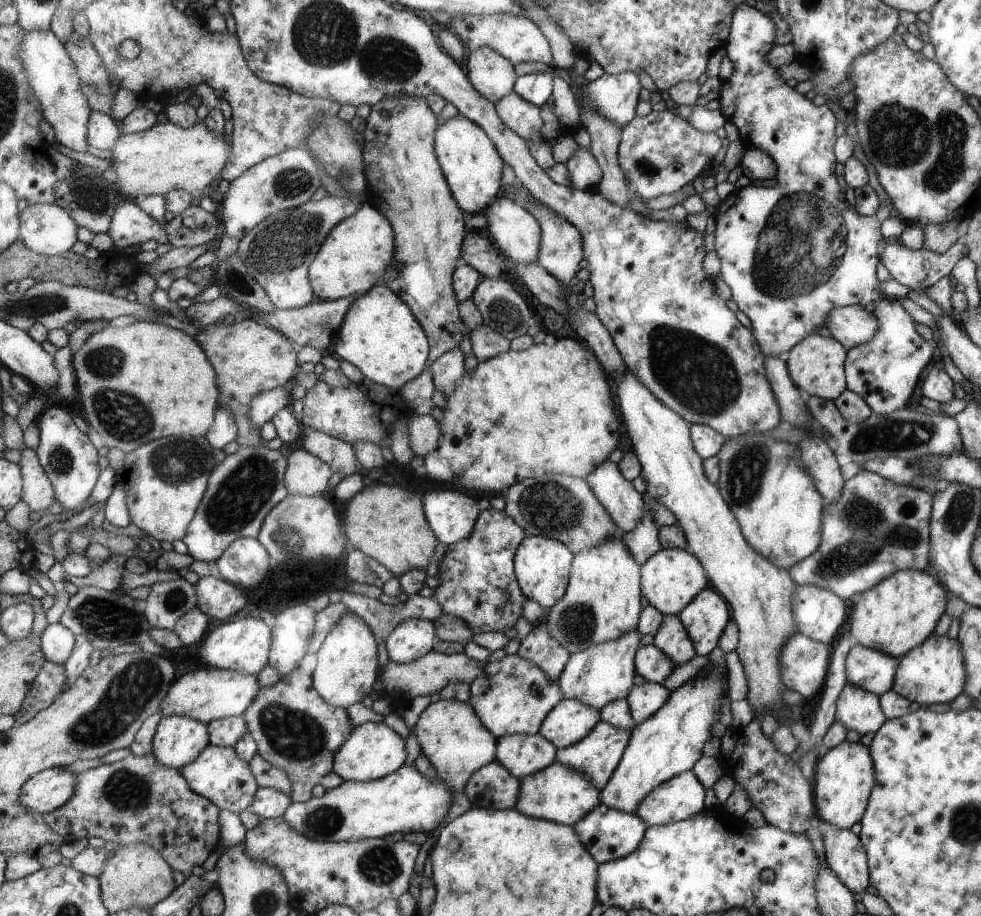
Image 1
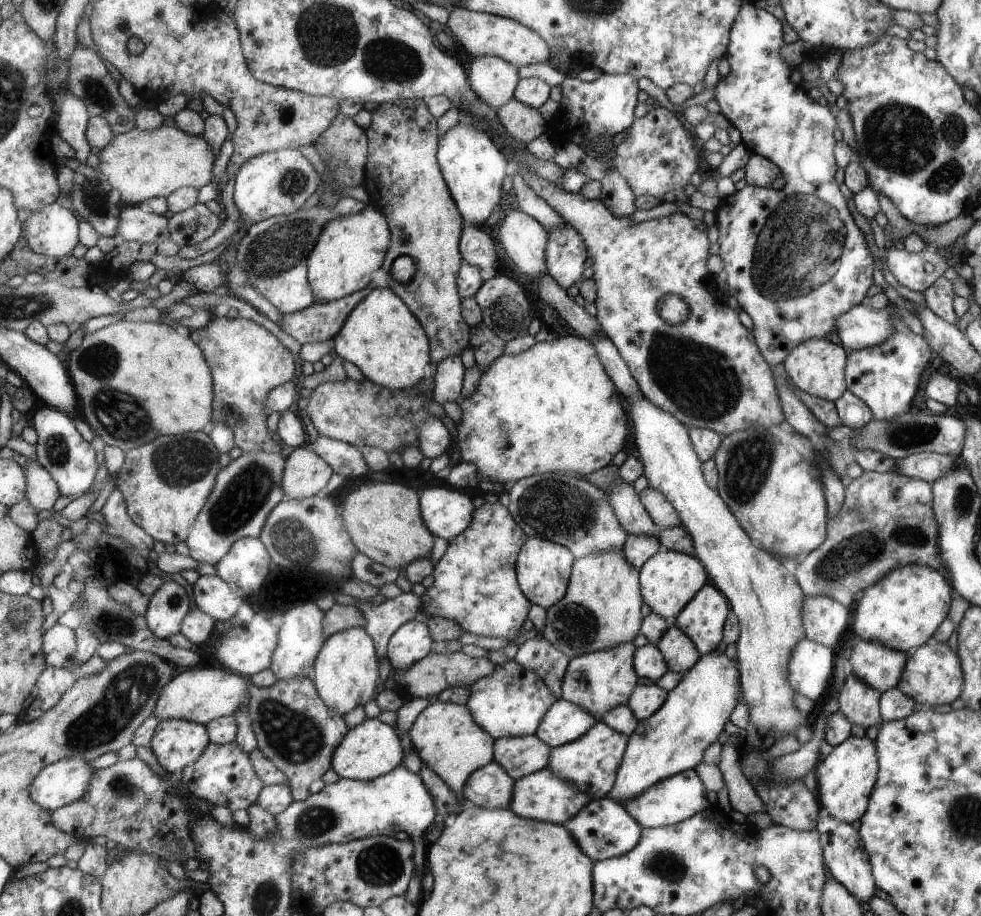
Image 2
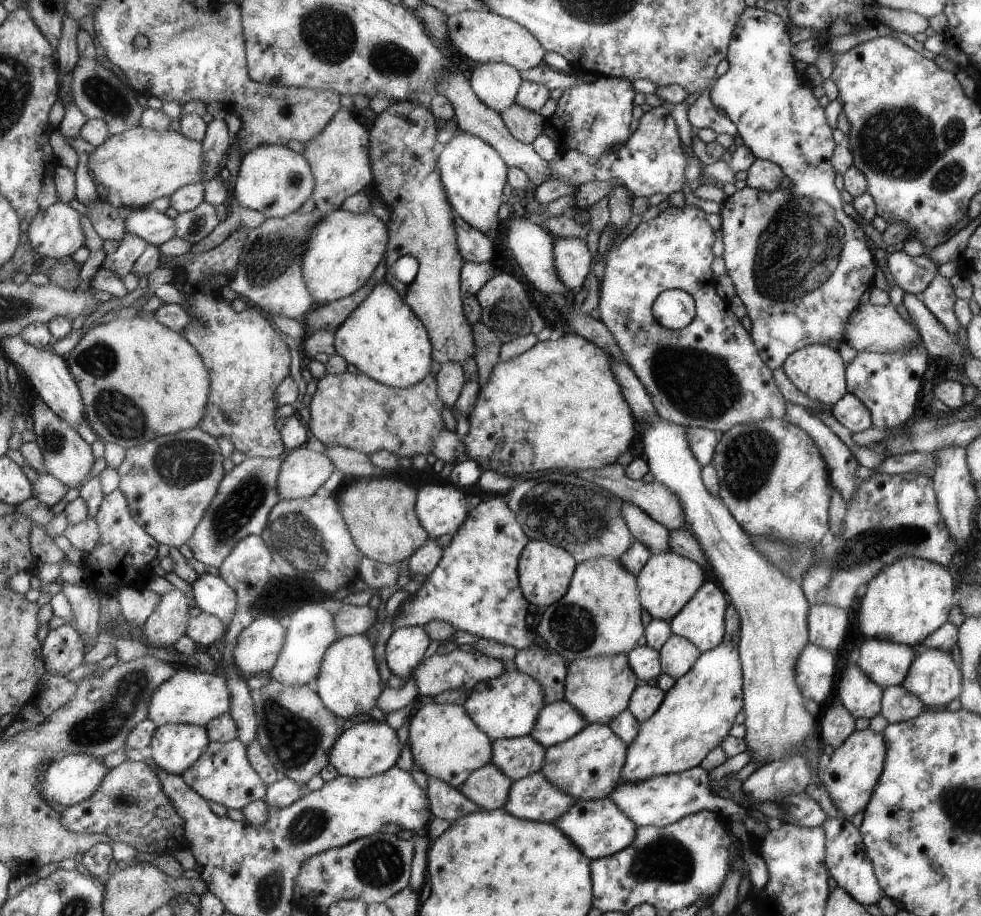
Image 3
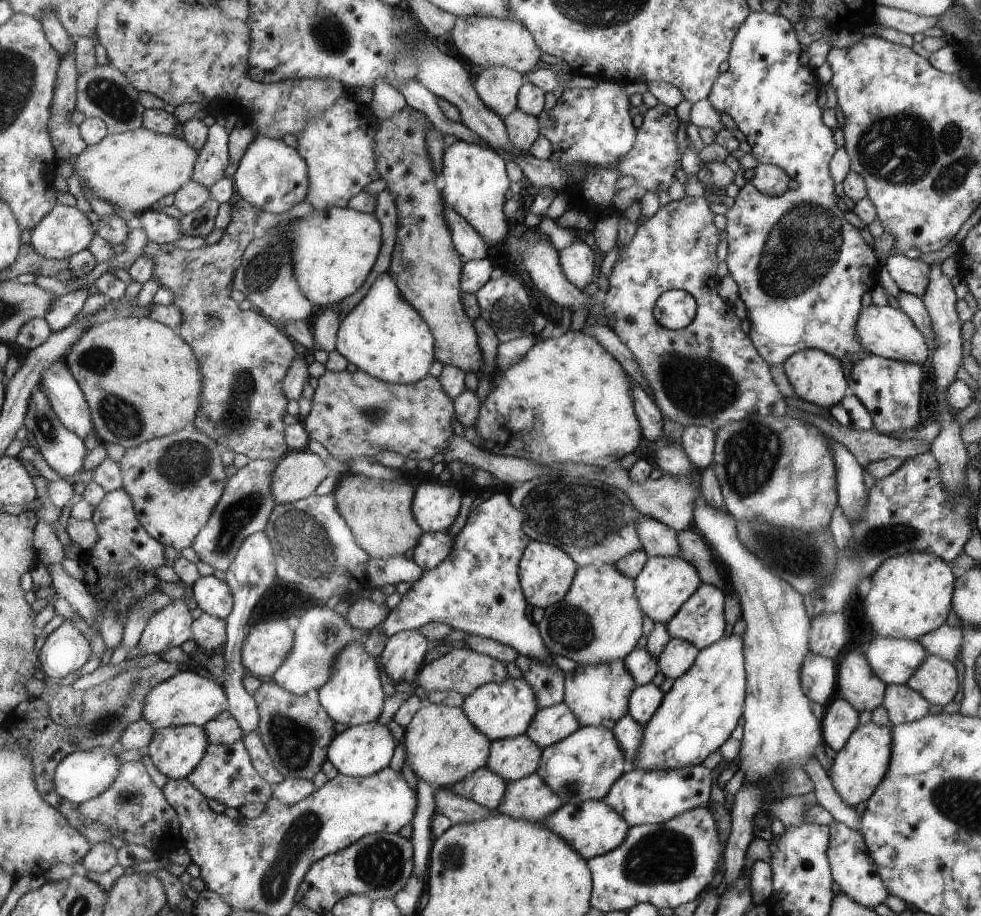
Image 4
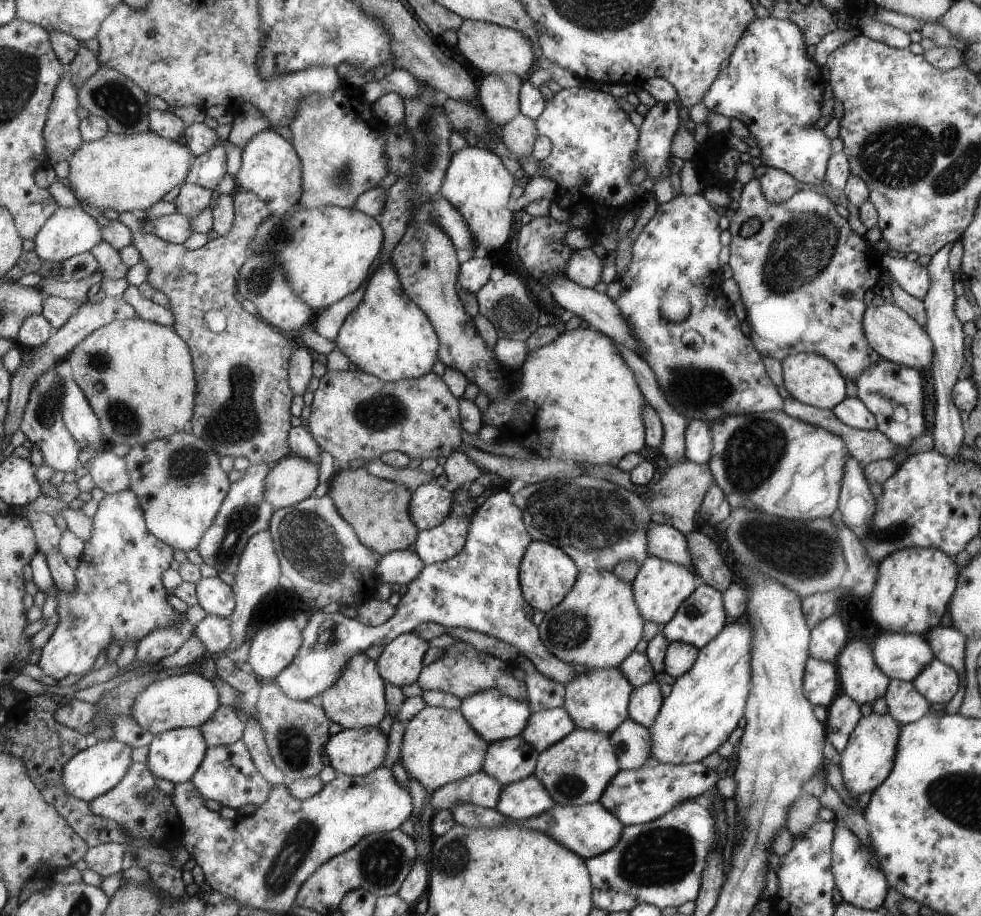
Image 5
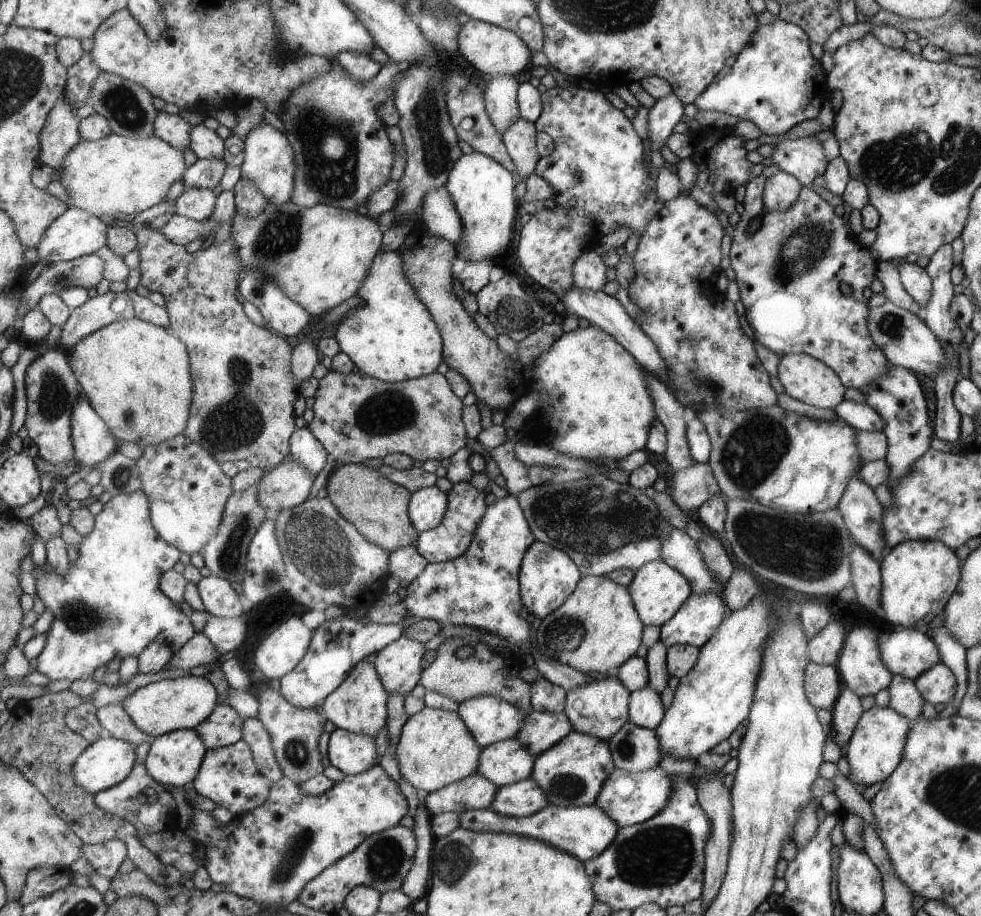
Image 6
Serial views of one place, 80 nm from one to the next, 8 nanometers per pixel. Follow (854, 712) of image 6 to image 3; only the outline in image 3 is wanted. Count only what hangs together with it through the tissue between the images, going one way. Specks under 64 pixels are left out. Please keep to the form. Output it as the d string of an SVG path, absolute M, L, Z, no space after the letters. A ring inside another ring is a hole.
M841 703L833 705L832 707L830 705L825 707L819 720L821 730L821 732L818 732L819 744L829 744L829 746L831 746L833 749L836 749L855 730L855 719Z

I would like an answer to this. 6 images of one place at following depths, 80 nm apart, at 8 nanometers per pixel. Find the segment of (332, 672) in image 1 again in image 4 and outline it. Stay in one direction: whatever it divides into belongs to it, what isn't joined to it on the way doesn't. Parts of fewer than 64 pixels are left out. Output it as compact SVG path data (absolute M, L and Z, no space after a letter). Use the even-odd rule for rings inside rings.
M357 641L346 646L337 655L330 679L318 690L321 704L337 722L348 726L379 720L387 697L380 669L381 664L365 650L363 642Z

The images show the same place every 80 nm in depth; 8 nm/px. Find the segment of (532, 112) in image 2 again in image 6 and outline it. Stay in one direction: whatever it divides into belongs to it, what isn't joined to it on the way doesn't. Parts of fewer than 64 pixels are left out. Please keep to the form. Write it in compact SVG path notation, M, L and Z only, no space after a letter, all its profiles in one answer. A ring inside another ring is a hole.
M519 118L501 133L507 154L513 161L515 174L523 180L534 172L540 157L536 151L536 132L532 122Z

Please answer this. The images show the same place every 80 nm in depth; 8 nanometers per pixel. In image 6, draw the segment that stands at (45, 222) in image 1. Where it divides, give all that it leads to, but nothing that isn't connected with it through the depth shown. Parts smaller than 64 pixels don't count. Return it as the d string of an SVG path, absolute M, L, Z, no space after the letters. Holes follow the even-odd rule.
M70 207L45 231L44 239L37 248L40 259L50 263L70 261L85 255L96 253L108 244L109 225L101 222L98 216L90 212Z

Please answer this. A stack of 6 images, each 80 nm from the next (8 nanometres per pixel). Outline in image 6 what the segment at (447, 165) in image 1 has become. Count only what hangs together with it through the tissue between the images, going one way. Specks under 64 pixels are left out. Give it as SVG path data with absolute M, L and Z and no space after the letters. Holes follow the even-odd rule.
M477 151L463 155L450 172L445 187L451 193L461 215L463 232L457 245L464 249L465 262L497 258L505 252L511 240L511 228L515 218L513 175L504 165Z

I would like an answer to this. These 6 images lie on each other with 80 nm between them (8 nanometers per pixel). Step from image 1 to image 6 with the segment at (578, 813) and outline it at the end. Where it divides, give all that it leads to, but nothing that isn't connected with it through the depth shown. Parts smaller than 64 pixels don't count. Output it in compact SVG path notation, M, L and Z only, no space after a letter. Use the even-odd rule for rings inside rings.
M531 778L497 788L489 809L506 817L526 817L547 804L547 796Z

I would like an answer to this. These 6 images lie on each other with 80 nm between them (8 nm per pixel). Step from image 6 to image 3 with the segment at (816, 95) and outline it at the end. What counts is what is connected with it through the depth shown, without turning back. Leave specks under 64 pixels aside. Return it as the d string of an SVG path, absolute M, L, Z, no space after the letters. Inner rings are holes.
M749 7L741 14L729 43L728 50L728 69L719 76L713 88L709 91L710 101L717 110L721 110L723 114L736 126L738 135L741 137L743 145L745 145L754 156L755 159L769 161L779 165L783 169L783 173L791 180L789 190L785 190L783 194L765 194L761 200L763 204L755 204L753 198L747 196L746 191L735 193L728 197L720 199L720 217L721 217L721 240L724 244L722 258L726 268L726 274L729 275L731 282L736 290L737 295L746 310L746 315L750 319L751 328L749 330L753 339L753 344L760 353L761 360L764 361L770 369L781 367L784 360L788 358L792 352L799 350L807 345L818 344L825 345L832 349L837 349L839 343L843 342L845 336L845 324L849 320L849 316L859 307L859 296L873 284L873 256L865 246L865 236L861 232L861 227L847 214L843 213L841 206L841 198L839 192L833 186L833 176L835 169L832 167L832 152L836 148L831 140L831 128L827 126L823 108L817 103L817 99L811 93L812 85L805 76L798 75L793 67L793 57L790 50L793 42L790 40L789 28L787 22L776 14L758 9L757 7ZM920 342L907 351L904 355L901 353L870 353L869 351L858 352L849 362L848 367L844 368L845 382L848 393L856 396L869 411L872 426L883 429L895 429L903 425L906 421L915 418L915 408L917 402L917 392L921 388L921 376L927 366L927 352Z

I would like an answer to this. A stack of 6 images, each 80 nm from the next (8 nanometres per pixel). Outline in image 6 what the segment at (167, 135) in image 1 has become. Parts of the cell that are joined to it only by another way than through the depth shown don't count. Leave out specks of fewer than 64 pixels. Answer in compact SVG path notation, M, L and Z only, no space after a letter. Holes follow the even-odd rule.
M112 132L94 141L83 139L77 146L74 146L65 157L59 182L64 186L70 198L67 203L70 207L90 212L98 217L105 216L105 214L117 215L119 212L133 216L165 201L171 186L181 176L183 178L186 170L185 152L177 150L172 144L161 140L156 135L137 138Z

